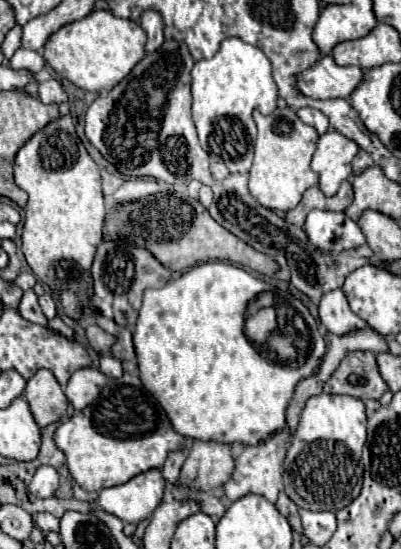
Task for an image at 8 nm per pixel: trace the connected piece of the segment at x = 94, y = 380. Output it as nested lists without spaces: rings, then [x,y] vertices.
[[[81,368],[71,374],[69,384],[65,386],[65,396],[77,410],[83,410],[89,402],[93,402],[99,396],[105,382],[107,376],[101,370]]]

